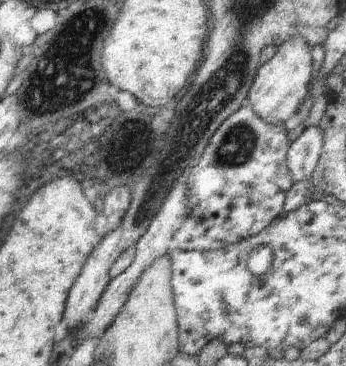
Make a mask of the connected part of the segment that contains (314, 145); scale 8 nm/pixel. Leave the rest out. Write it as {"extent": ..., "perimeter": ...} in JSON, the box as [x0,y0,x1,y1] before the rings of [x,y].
{"extent":[287,126,324,182],"perimeter":[[[309,126],[290,142],[287,167],[295,182],[309,180],[323,151],[324,141],[319,126]]]}

